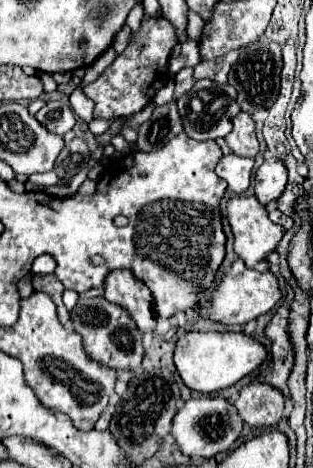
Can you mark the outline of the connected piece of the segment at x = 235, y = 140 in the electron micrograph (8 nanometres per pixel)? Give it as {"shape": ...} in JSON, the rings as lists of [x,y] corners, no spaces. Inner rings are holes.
{"shape":[[[239,112],[231,122],[233,122],[233,130],[225,136],[231,152],[235,152],[237,156],[255,158],[255,154],[259,152],[259,142],[255,136],[255,122],[251,114]]]}

